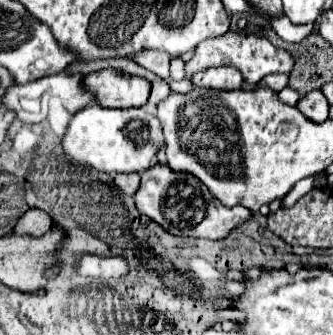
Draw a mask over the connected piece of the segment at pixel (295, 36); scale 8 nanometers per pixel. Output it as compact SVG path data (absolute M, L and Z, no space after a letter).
M287 16L271 20L271 26L285 42L301 42L313 32L313 26L295 26L289 22Z

